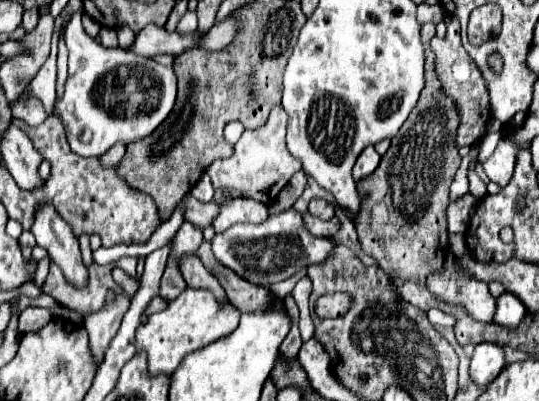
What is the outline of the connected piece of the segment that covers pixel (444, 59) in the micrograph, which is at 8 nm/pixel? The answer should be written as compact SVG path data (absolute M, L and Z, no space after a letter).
M446 16L446 38L438 38L434 36L430 40L430 48L434 50L436 56L436 74L438 80L442 84L442 92L452 98L452 102L458 106L458 114L460 114L460 124L458 124L458 132L456 132L456 144L462 146L472 146L484 132L484 126L490 118L490 108L488 108L488 88L482 80L480 70L476 68L474 60L468 56L468 52L464 50L462 42L460 42L460 22L454 16Z

